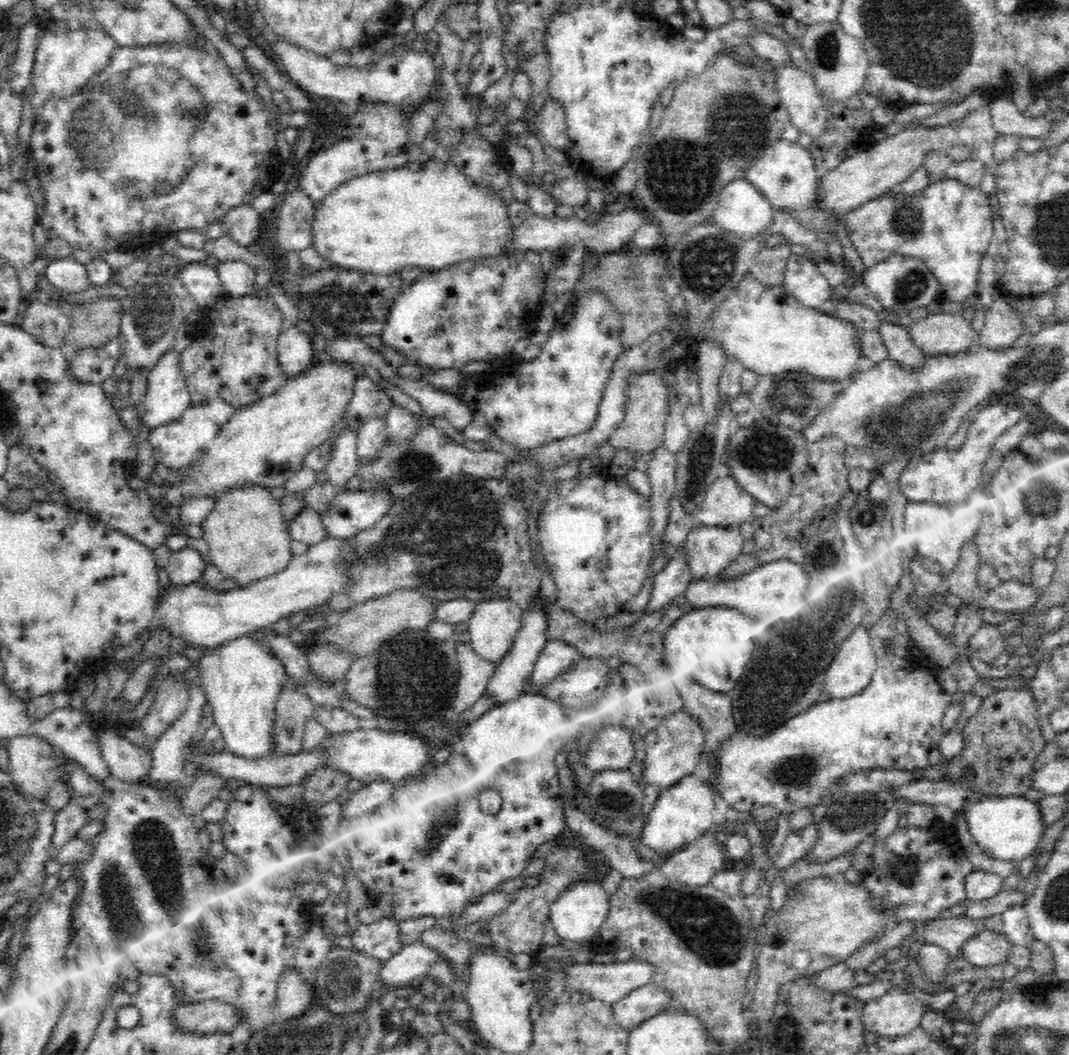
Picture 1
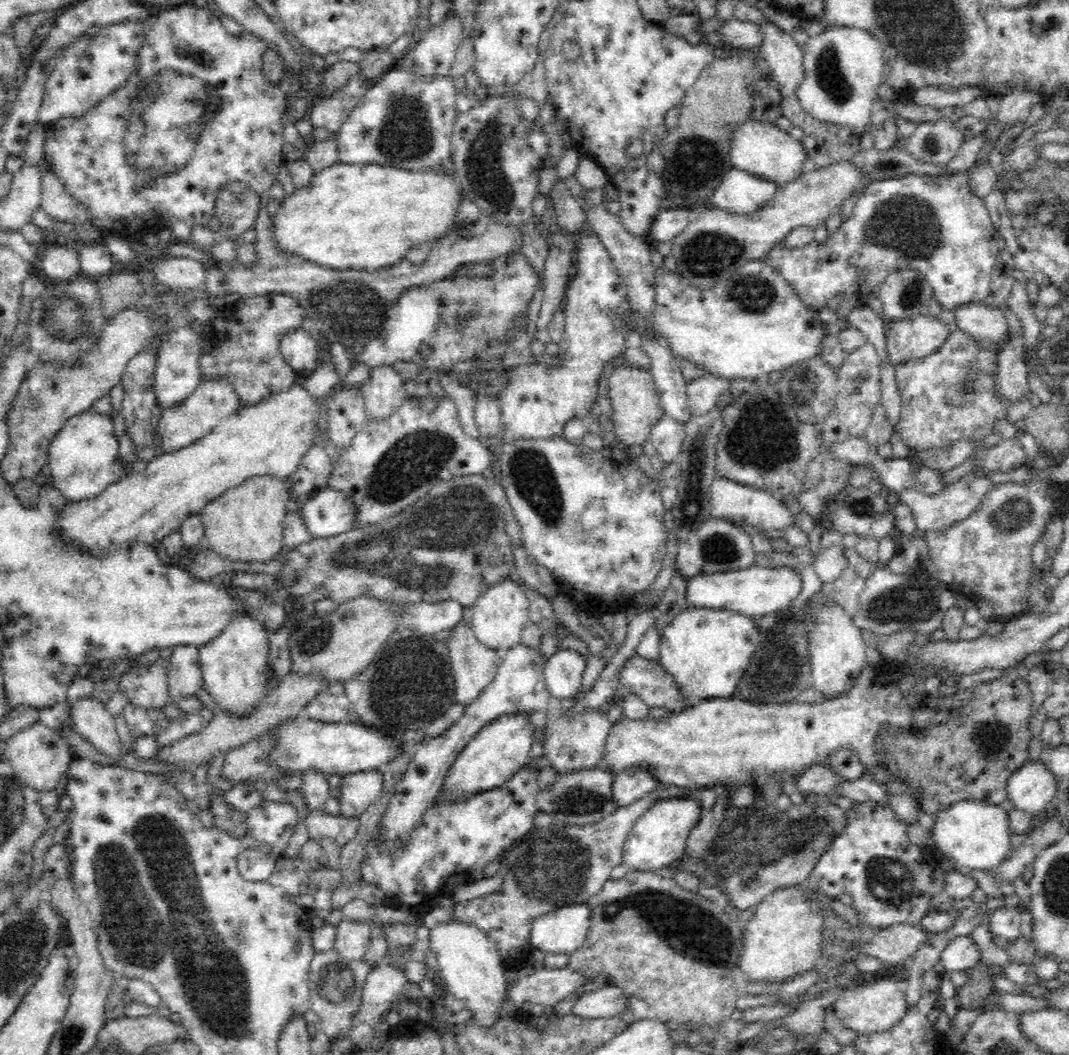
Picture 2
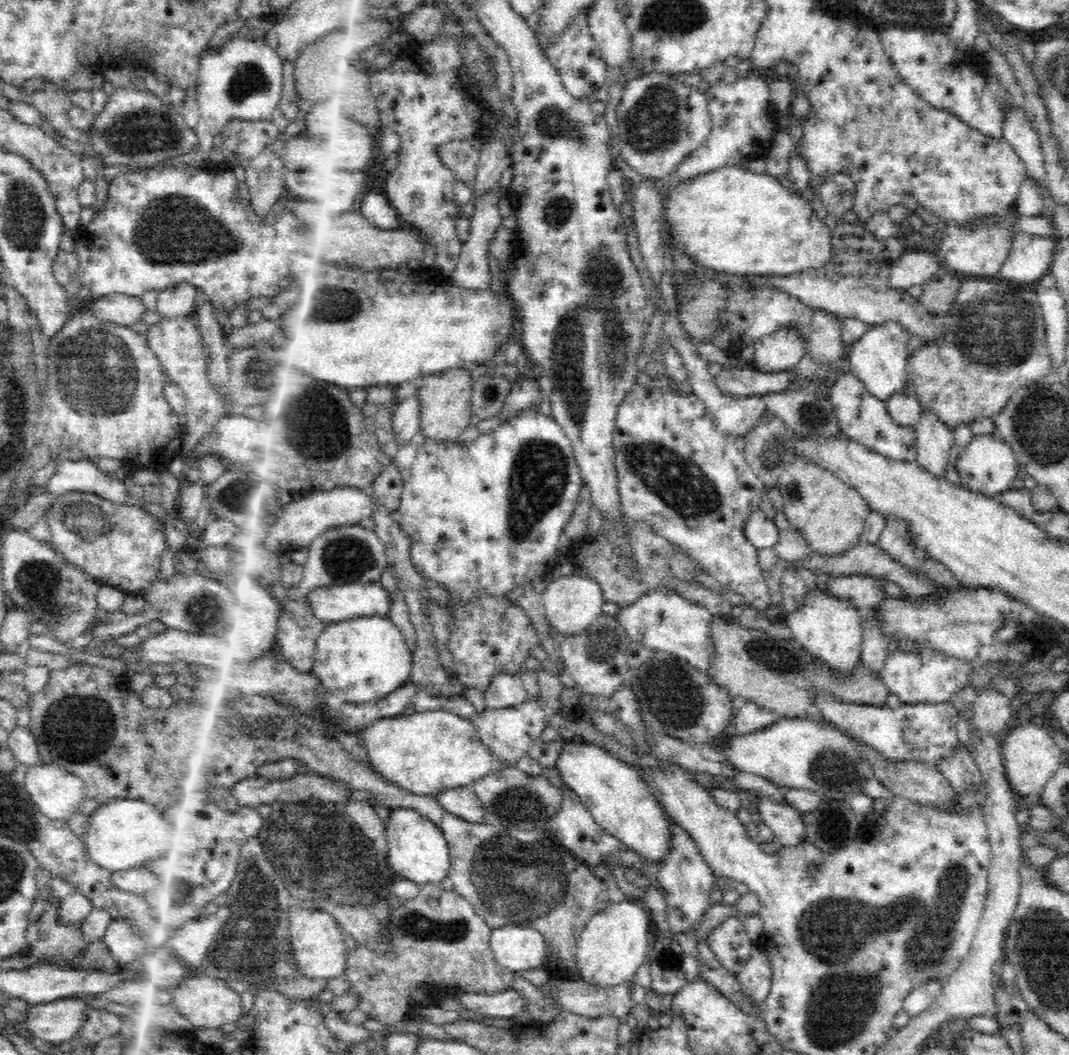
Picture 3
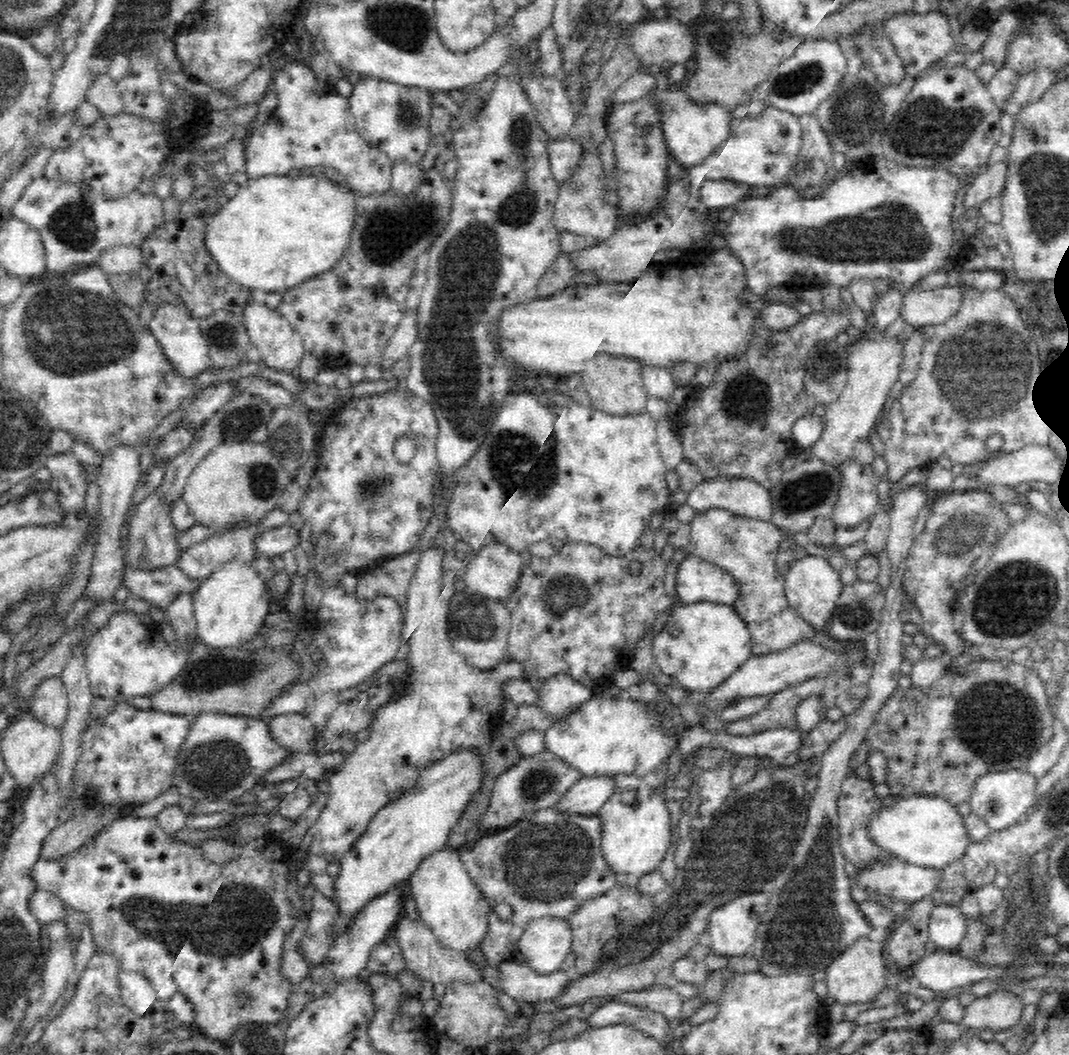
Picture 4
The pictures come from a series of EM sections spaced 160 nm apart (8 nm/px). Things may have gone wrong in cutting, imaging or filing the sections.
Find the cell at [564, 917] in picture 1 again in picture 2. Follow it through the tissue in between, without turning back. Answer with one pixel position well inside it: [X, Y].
[560, 933]

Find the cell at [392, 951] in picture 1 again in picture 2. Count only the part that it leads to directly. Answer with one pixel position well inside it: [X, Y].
[350, 940]

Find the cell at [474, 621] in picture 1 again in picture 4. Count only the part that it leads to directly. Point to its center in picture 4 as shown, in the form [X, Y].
[494, 569]

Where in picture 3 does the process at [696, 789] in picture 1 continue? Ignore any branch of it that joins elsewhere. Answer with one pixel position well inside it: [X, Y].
[418, 849]

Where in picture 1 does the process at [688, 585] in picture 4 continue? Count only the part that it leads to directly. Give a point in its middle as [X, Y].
[773, 587]

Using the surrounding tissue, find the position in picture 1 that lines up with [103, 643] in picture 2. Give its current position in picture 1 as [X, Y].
[96, 646]

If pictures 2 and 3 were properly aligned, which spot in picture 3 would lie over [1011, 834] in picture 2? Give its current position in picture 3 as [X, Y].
[58, 827]

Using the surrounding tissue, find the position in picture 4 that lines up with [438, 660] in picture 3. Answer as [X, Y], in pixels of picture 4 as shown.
[636, 643]

